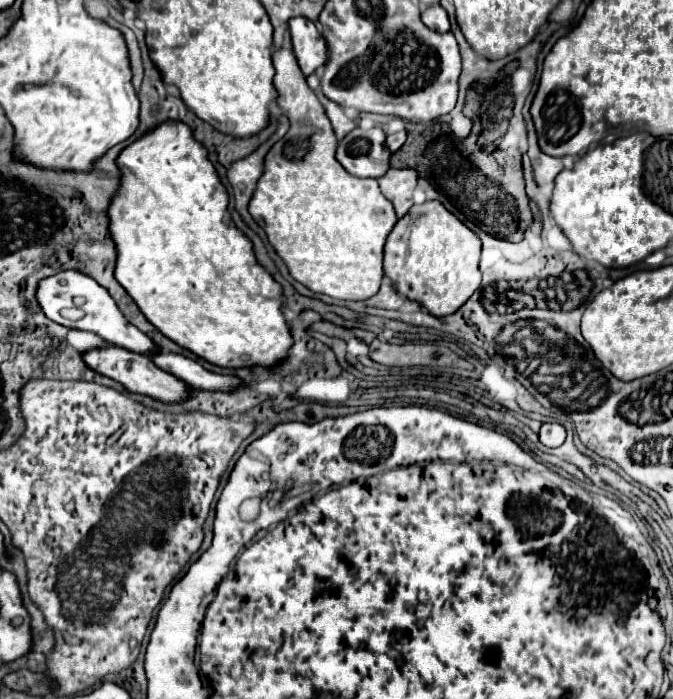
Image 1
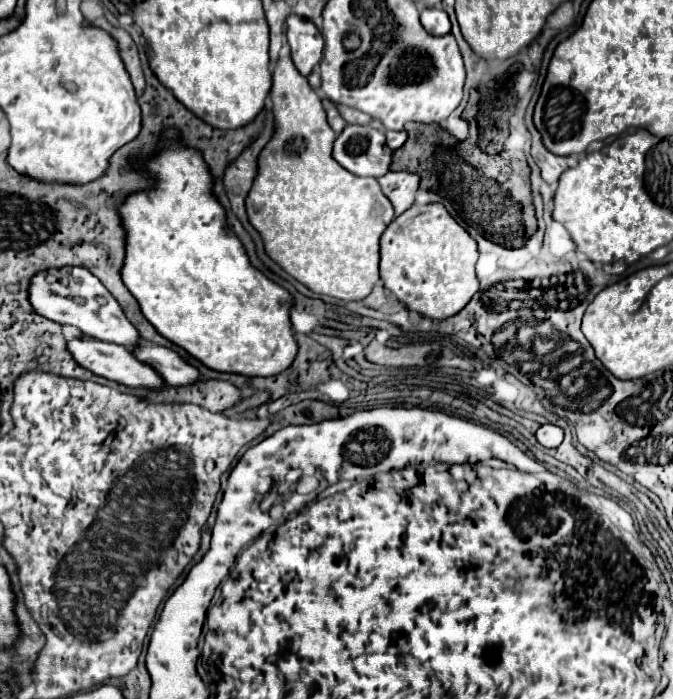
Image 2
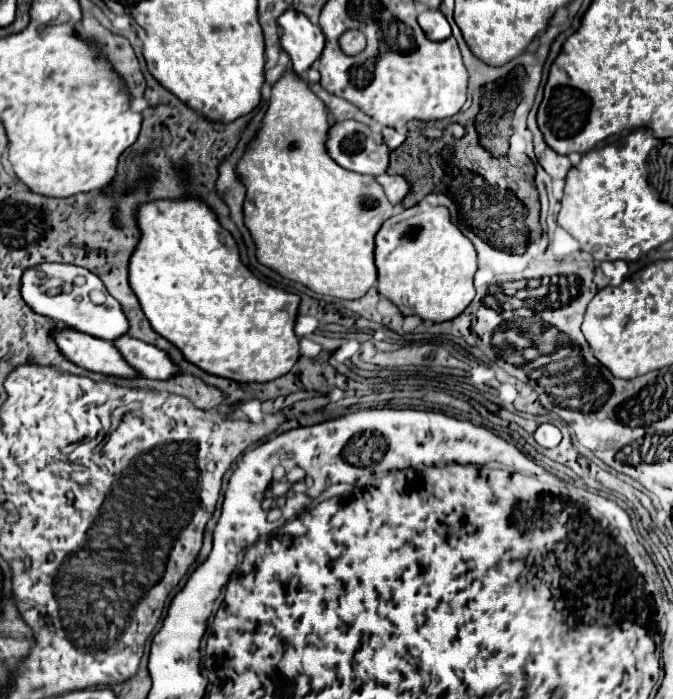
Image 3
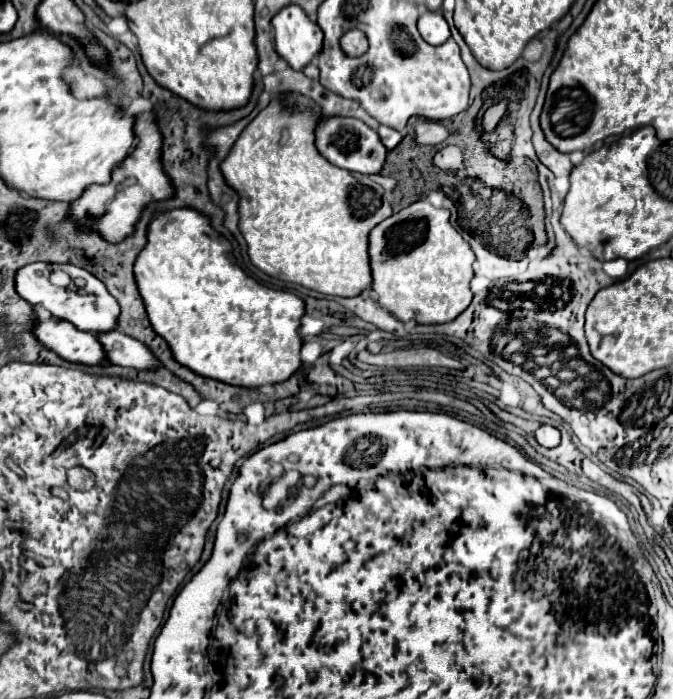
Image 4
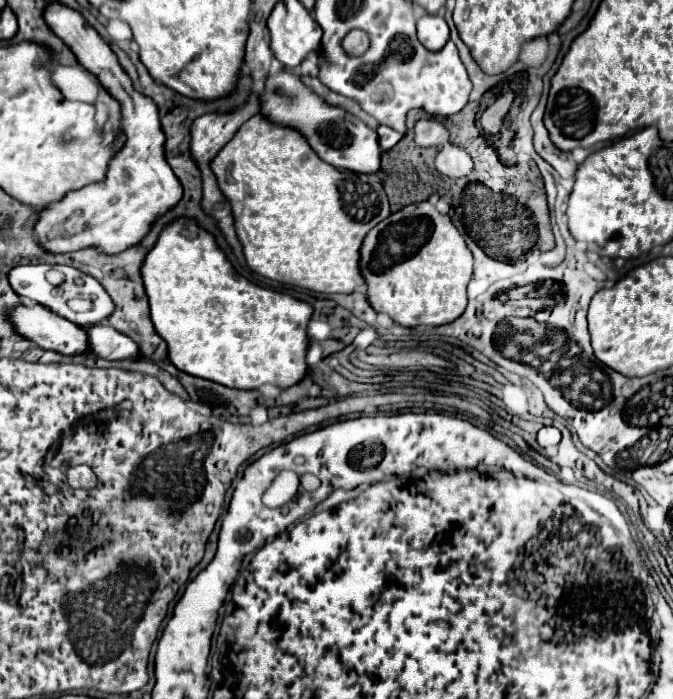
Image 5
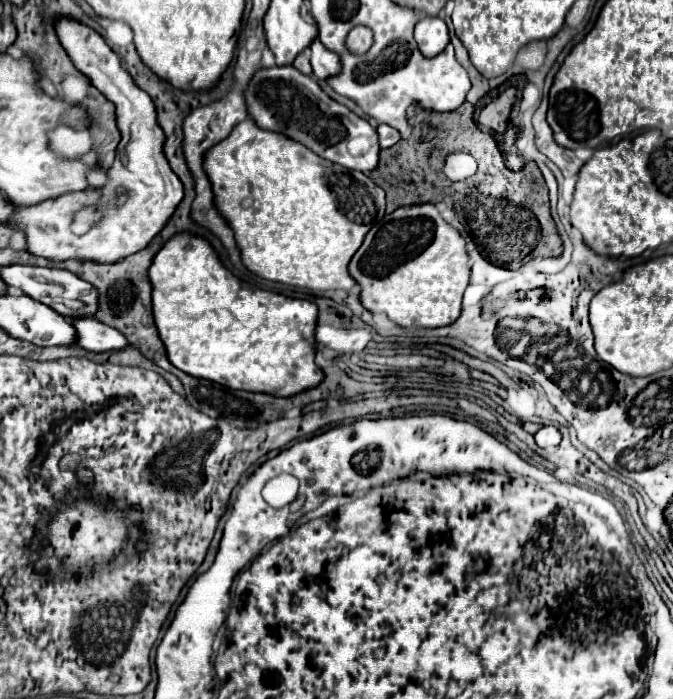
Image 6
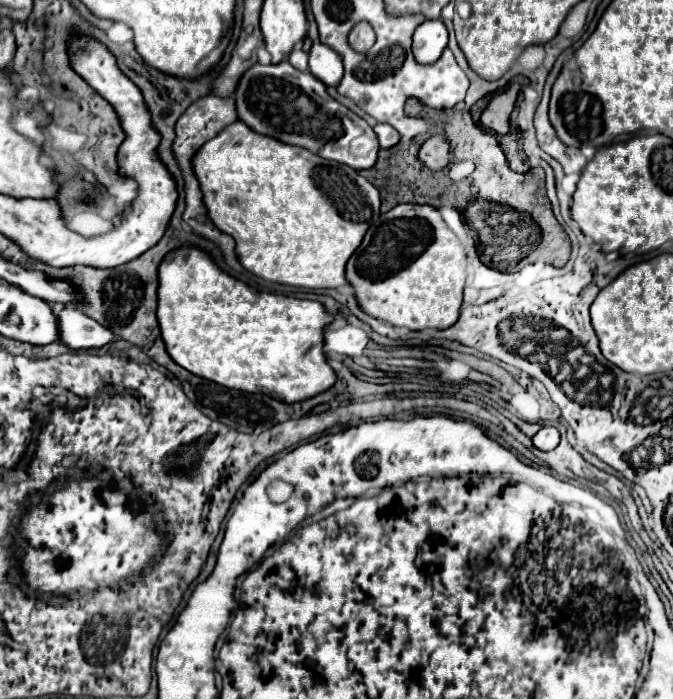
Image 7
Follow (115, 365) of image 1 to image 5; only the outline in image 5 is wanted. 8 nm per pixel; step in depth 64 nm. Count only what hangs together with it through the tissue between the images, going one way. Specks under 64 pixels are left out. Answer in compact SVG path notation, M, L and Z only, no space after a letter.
M22 304L10 312L10 320L24 338L44 350L54 350L62 356L90 354L86 330L42 306Z

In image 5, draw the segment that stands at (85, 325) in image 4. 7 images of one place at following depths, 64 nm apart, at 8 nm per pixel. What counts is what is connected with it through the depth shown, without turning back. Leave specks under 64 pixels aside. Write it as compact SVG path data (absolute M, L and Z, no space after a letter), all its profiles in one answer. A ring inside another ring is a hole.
M50 264L16 266L10 272L10 278L8 280L10 280L10 286L14 288L14 292L18 296L24 296L24 298L28 298L32 302L42 304L44 308L56 312L58 316L62 316L62 318L78 324L80 328L88 328L88 326L94 326L94 324L102 324L114 312L114 302L108 296L108 292L104 290L104 286L96 278L92 278L92 276L80 272L78 268L72 268L72 266L50 266ZM48 270L60 270L66 276L66 280L62 284L58 284L58 286L50 284L46 280L46 272Z

